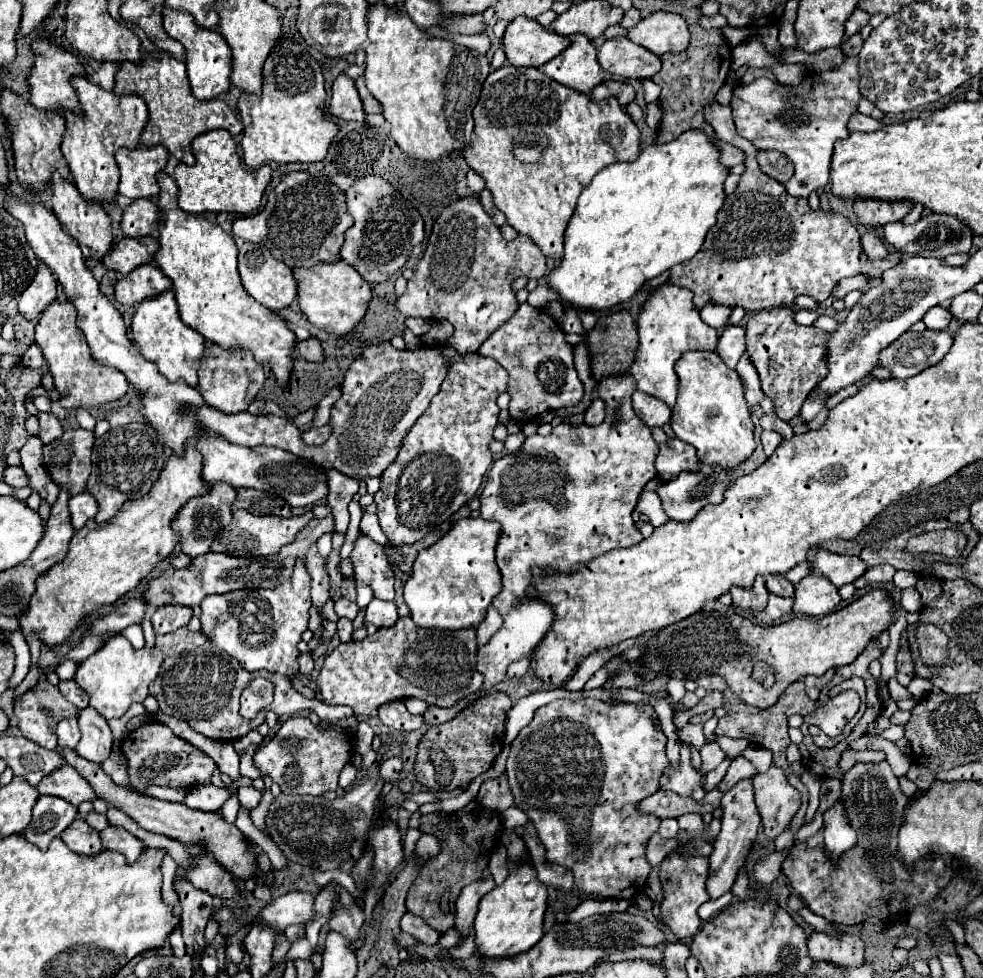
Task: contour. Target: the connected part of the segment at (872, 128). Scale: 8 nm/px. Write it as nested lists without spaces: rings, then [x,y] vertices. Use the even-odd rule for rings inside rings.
[[[856,112],[852,118],[850,118],[850,122],[848,122],[848,130],[850,132],[856,132],[856,130],[860,130],[860,132],[876,132],[876,130],[880,130],[884,124],[880,122],[880,120],[874,120],[874,118],[870,118],[870,116],[864,116],[864,114],[860,114],[860,112]]]

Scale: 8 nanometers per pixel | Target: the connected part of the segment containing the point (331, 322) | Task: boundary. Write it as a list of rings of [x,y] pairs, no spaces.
[[[338,260],[334,264],[316,264],[312,270],[296,268],[294,278],[298,282],[300,310],[316,328],[336,336],[346,336],[364,318],[372,298],[372,286],[364,282],[364,278],[360,278],[360,274],[346,262]]]

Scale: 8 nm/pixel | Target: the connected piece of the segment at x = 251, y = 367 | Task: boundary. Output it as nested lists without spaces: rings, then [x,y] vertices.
[[[210,344],[204,352],[198,378],[200,378],[198,390],[208,406],[224,414],[236,414],[236,412],[244,412],[254,402],[266,376],[264,376],[264,368],[252,358],[250,352],[244,352],[244,350],[226,352],[224,348]]]

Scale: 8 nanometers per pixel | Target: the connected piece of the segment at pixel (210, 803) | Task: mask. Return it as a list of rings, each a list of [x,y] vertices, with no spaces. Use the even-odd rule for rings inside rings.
[[[204,784],[196,786],[186,794],[184,804],[188,808],[196,808],[202,812],[216,812],[220,806],[230,798],[230,792],[226,788],[218,788],[214,784]]]

